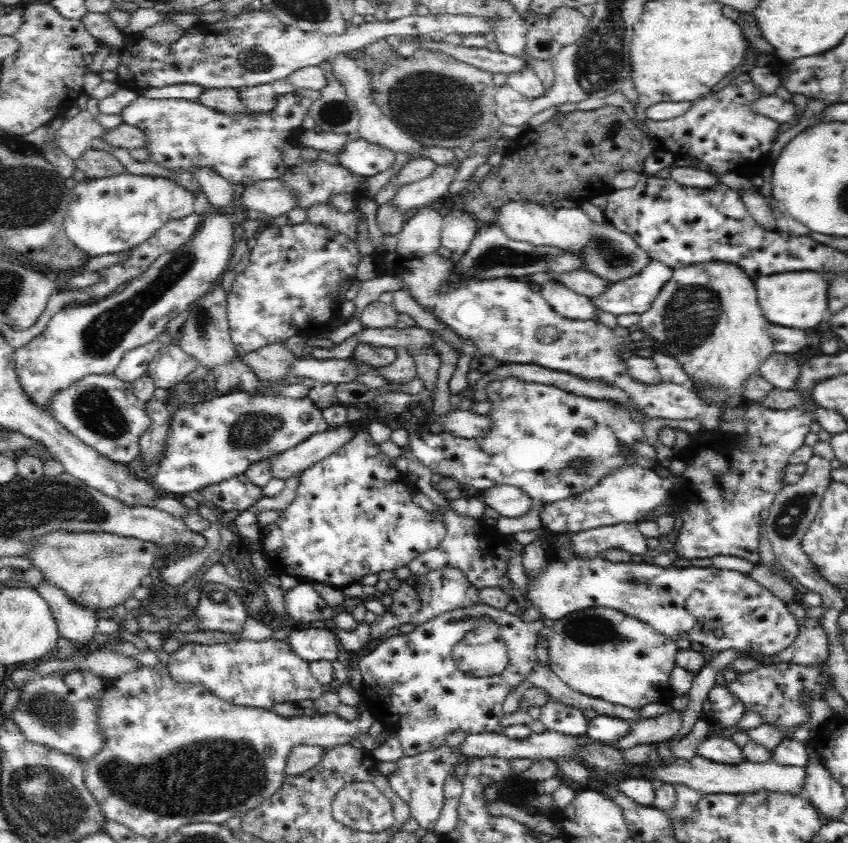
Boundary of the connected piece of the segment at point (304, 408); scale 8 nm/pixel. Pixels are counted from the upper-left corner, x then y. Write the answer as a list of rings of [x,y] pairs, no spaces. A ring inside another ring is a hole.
[[[242,390],[212,397],[194,406],[173,409],[170,426],[166,451],[158,462],[156,472],[151,474],[151,479],[163,491],[195,496],[206,486],[238,476],[248,466],[274,458],[328,427],[324,423],[322,409],[314,406],[311,400],[298,400],[264,391],[252,394]]]

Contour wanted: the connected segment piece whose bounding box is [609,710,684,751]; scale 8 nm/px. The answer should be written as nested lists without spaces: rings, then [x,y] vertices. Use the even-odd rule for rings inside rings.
[[[671,711],[657,718],[640,720],[638,724],[632,724],[630,730],[620,740],[609,745],[623,751],[636,745],[653,745],[672,739],[682,728],[683,711]]]

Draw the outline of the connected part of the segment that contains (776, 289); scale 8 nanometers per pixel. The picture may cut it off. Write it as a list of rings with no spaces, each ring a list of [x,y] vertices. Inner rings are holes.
[[[774,274],[774,276],[759,276],[753,280],[758,298],[758,305],[764,312],[764,318],[772,325],[790,328],[814,328],[824,320],[824,312],[828,310],[826,292],[828,292],[828,278],[824,274]]]

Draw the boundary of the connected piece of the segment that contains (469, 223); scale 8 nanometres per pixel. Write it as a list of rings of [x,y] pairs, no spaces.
[[[453,209],[451,211],[450,214],[443,217],[441,244],[450,252],[464,254],[470,248],[478,232],[479,222],[466,211]]]

